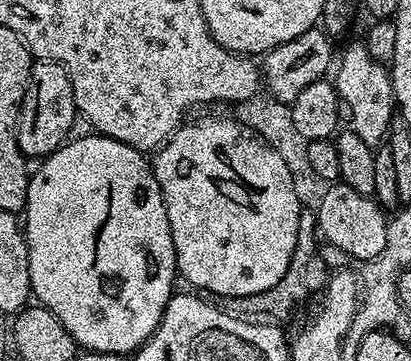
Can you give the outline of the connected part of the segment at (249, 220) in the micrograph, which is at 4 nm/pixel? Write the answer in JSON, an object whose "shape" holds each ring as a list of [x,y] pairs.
{"shape":[[[235,117],[193,119],[176,129],[153,155],[153,170],[163,194],[175,246],[175,266],[182,282],[184,279],[200,287],[195,289],[207,291],[203,293],[208,296],[224,295],[246,301],[251,295],[273,289],[285,277],[297,245],[299,216],[304,214],[305,207],[299,204],[299,191],[290,165],[283,160],[281,152],[259,139],[263,137]]]}

